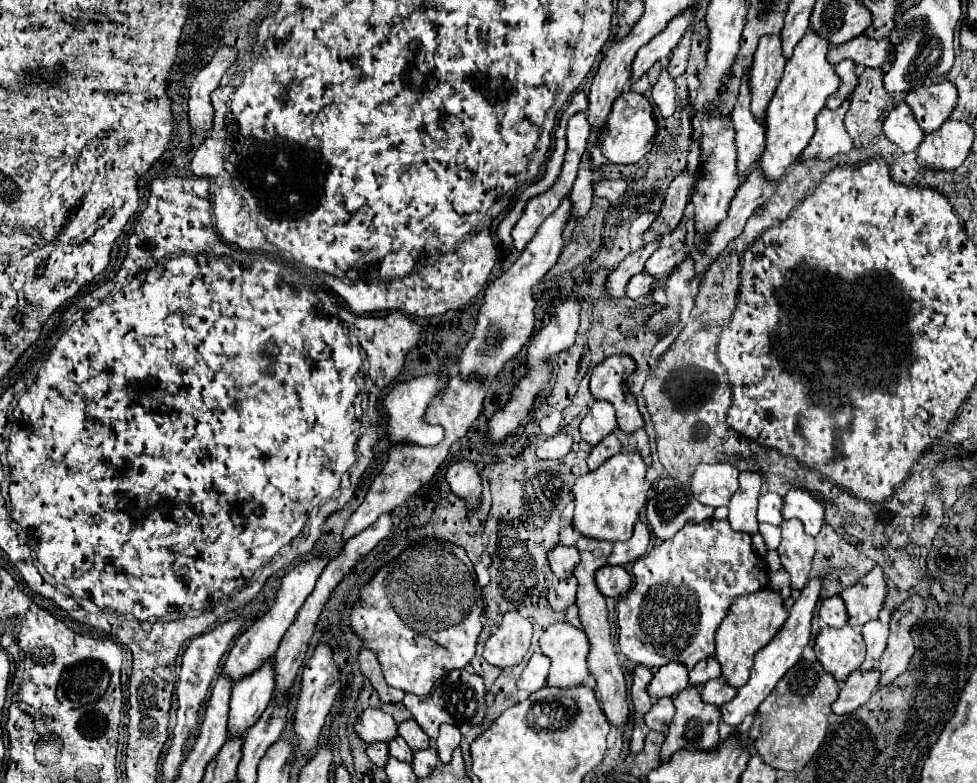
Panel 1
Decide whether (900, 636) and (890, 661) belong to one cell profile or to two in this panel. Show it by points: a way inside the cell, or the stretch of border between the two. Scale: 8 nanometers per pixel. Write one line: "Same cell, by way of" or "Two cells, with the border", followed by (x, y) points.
Same cell, by way of (899, 650)

